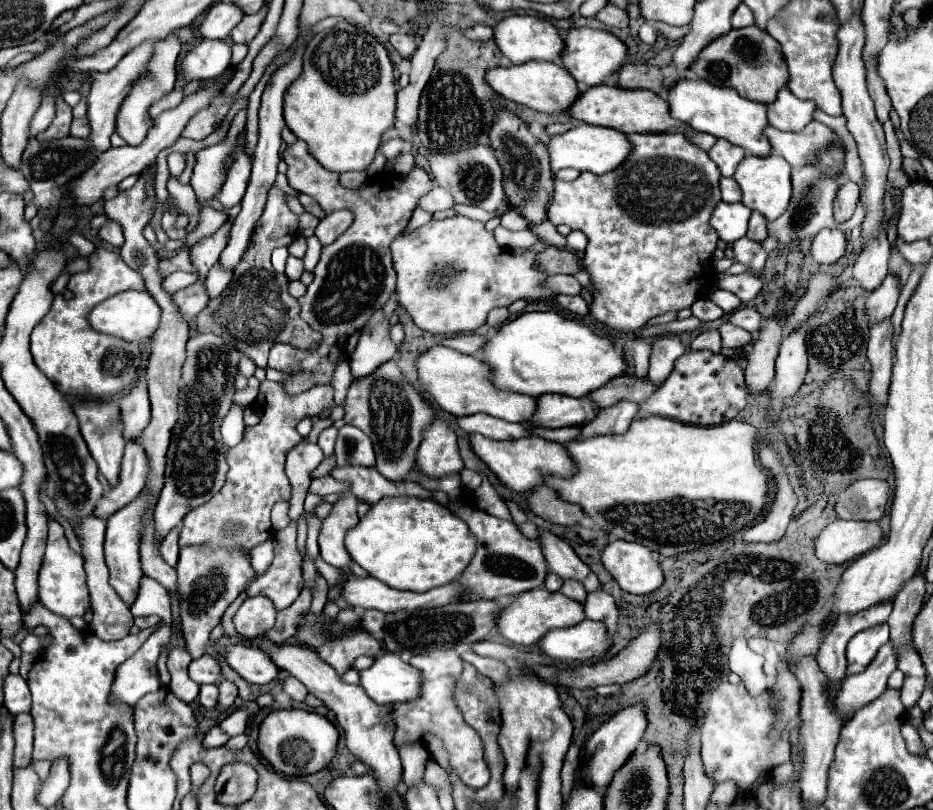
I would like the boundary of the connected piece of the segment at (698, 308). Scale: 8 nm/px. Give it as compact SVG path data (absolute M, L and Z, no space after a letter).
M699 298L695 300L695 304L691 306L691 312L695 318L699 318L701 322L711 322L723 316L723 310L719 306L715 306L709 298Z

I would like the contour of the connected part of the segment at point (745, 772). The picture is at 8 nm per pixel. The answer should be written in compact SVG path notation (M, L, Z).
M721 684L713 694L707 710L705 724L701 728L701 758L705 772L715 780L735 780L739 788L749 788L761 772L789 762L789 738L787 730L779 742L767 738L773 728L775 716L769 710L769 692L751 698L743 684Z

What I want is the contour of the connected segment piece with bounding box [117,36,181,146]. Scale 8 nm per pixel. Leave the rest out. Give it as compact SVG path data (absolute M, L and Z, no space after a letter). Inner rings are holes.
M173 36L161 40L161 42L155 46L155 56L151 58L151 62L149 62L149 66L147 66L149 72L151 72L151 78L137 82L137 84L133 86L133 90L131 90L131 96L127 96L127 100L123 102L123 106L121 106L119 114L117 114L117 134L119 134L129 146L139 146L139 144L145 140L145 136L147 136L147 132L149 132L149 126L151 126L151 118L149 118L149 112L147 112L149 106L151 106L155 100L159 100L161 96L165 96L167 92L171 92L171 88L173 88L173 84L175 84L175 64L177 64L179 50L181 50L181 46L179 46L179 42L177 42Z

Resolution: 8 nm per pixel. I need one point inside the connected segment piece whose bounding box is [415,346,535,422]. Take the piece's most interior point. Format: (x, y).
(458, 383)

